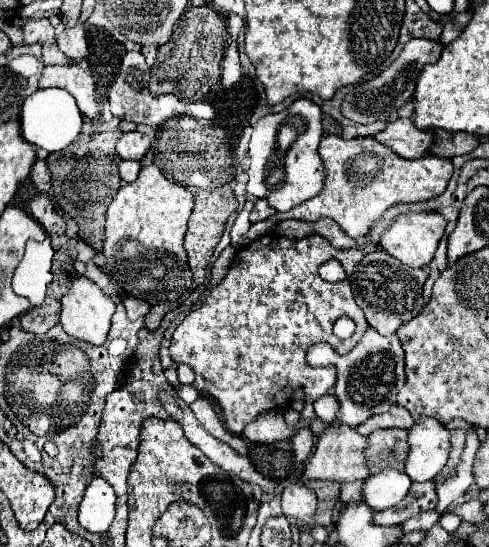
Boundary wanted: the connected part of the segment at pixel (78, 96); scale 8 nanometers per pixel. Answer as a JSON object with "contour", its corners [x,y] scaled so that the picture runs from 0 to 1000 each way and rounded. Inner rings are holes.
{"contour":[[[155,115],[90,122],[86,141],[78,144],[78,159],[135,163],[155,181],[168,210],[188,218],[200,207],[200,192],[196,192],[196,177],[192,177],[192,166],[196,166],[192,144],[180,130],[164,126]]]}

